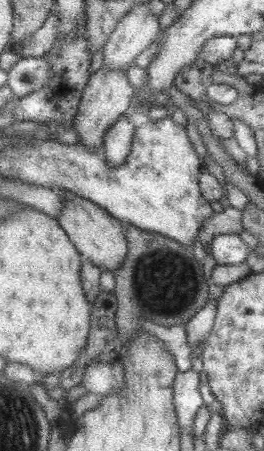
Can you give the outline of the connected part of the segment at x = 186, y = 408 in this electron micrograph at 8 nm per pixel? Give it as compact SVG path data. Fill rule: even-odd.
M192 369L178 372L176 381L172 383L172 404L176 419L179 427L188 434L192 431L196 411L204 404L200 398L199 385L198 372Z

